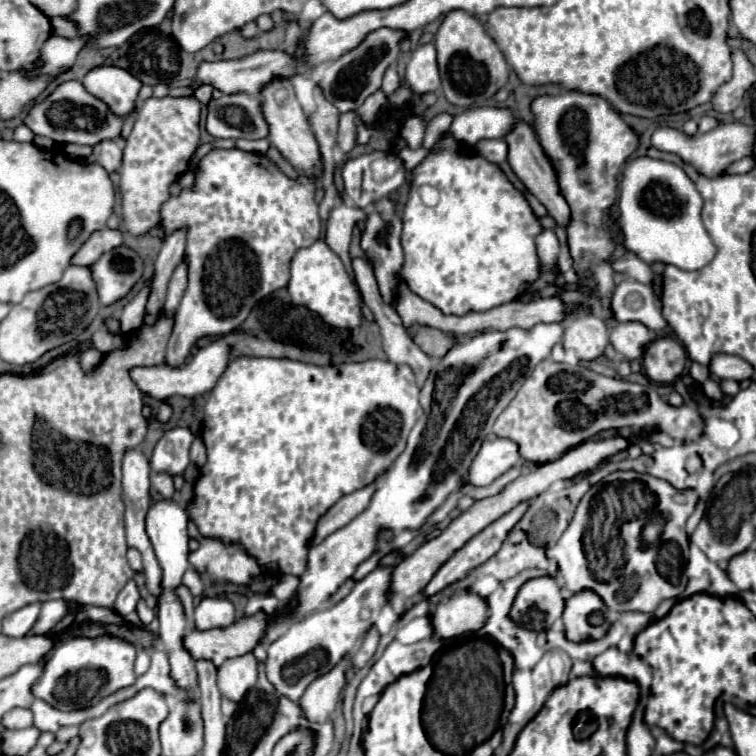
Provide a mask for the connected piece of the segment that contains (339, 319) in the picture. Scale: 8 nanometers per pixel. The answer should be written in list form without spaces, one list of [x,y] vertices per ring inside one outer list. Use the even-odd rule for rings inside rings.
[[[317,240],[309,248],[301,248],[291,260],[291,278],[287,284],[287,292],[295,306],[305,306],[315,312],[327,326],[331,328],[347,328],[355,330],[361,326],[361,292],[347,274],[343,262],[337,254],[323,242]]]

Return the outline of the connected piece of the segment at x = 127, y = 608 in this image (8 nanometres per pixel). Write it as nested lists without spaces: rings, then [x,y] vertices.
[[[131,580],[131,582],[127,582],[125,588],[119,592],[119,596],[117,596],[113,608],[115,608],[121,616],[127,616],[127,614],[135,612],[135,606],[137,606],[139,598],[141,598],[141,596],[139,596],[139,590],[137,590],[135,582]]]

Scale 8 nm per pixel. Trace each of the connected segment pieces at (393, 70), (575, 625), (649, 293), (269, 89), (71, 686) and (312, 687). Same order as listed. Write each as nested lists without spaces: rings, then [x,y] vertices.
[[[391,64],[389,68],[387,68],[387,72],[385,72],[385,76],[383,76],[383,92],[387,94],[387,96],[391,96],[395,90],[397,90],[397,86],[399,86],[399,74],[397,74],[397,64]]]
[[[585,590],[575,596],[571,596],[565,602],[565,612],[563,612],[563,622],[565,622],[565,634],[573,642],[585,642],[589,640],[589,614],[591,612],[605,612],[607,606],[605,602],[593,592]]]
[[[623,280],[611,296],[611,314],[615,322],[641,322],[661,332],[667,324],[661,316],[661,300],[651,286],[637,280]]]
[[[273,78],[261,92],[259,92],[259,98],[261,98],[261,110],[263,110],[263,116],[269,124],[269,142],[295,166],[295,170],[299,170],[301,174],[305,176],[321,176],[321,154],[319,154],[319,146],[317,146],[317,140],[309,128],[309,122],[307,122],[307,116],[303,112],[303,108],[299,106],[297,98],[295,98],[295,92],[293,92],[293,86],[291,86],[291,80],[287,78]]]
[[[111,636],[101,638],[77,638],[67,640],[49,656],[43,666],[43,674],[33,684],[31,692],[35,698],[45,700],[57,710],[81,710],[97,704],[101,698],[113,694],[119,688],[125,688],[135,682],[133,672],[135,646],[125,644]]]
[[[341,660],[337,666],[333,666],[325,676],[319,676],[309,684],[305,690],[305,696],[301,698],[301,710],[307,720],[325,722],[331,712],[337,706],[339,694],[345,688],[345,670],[349,662]]]

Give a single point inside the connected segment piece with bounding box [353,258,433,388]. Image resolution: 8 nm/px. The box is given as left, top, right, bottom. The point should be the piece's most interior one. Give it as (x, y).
(398, 346)

